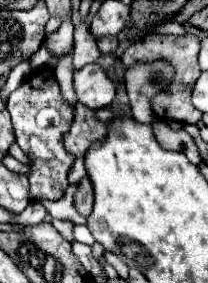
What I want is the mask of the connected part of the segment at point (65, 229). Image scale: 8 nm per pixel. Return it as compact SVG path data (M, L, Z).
M52 221L52 225L58 229L58 233L60 233L68 243L74 243L74 235L72 235L74 225L72 225L70 221Z

